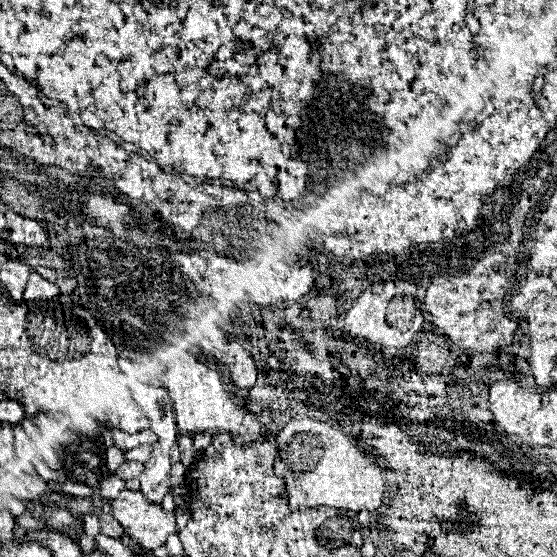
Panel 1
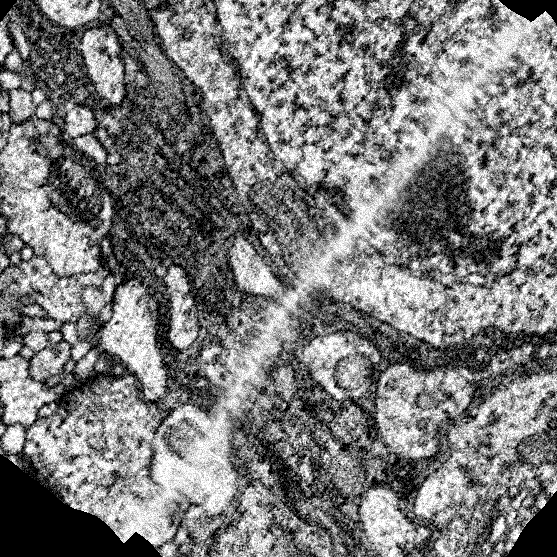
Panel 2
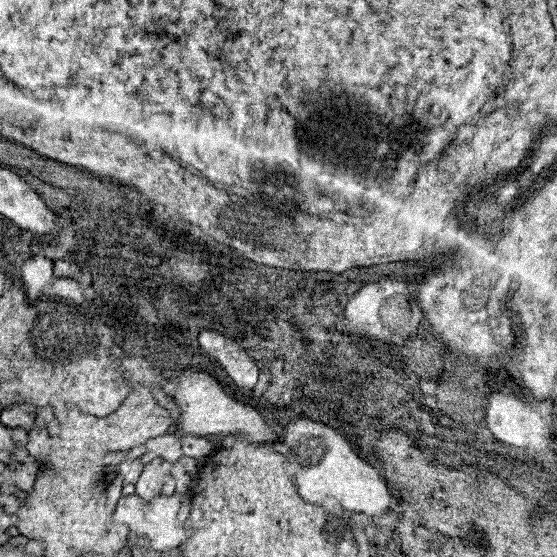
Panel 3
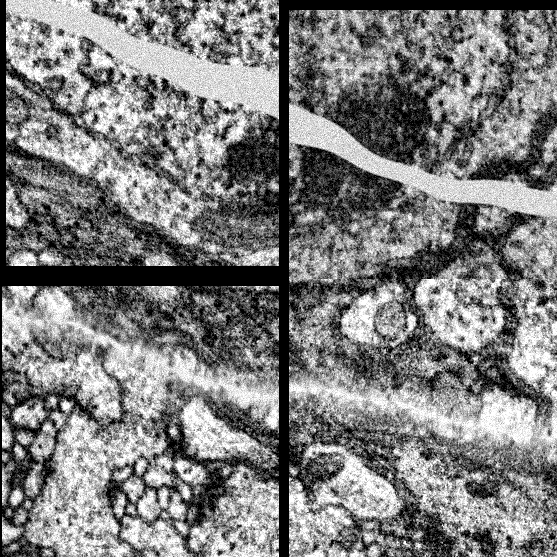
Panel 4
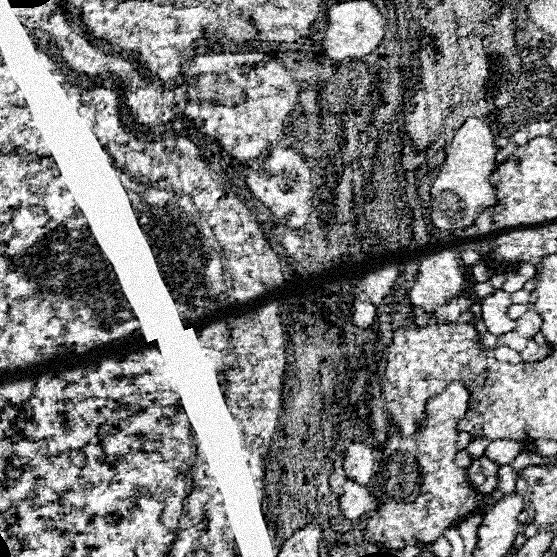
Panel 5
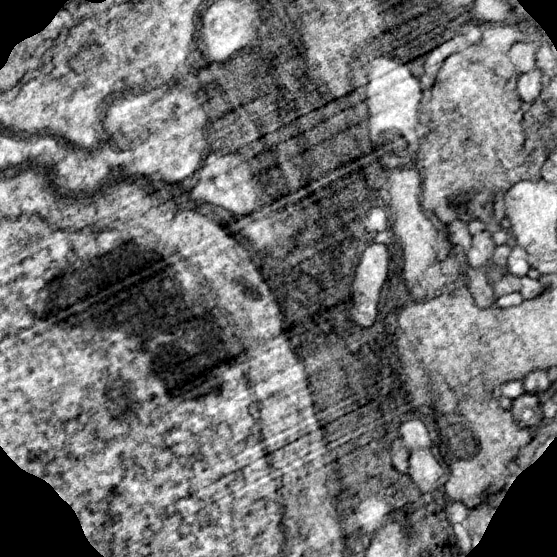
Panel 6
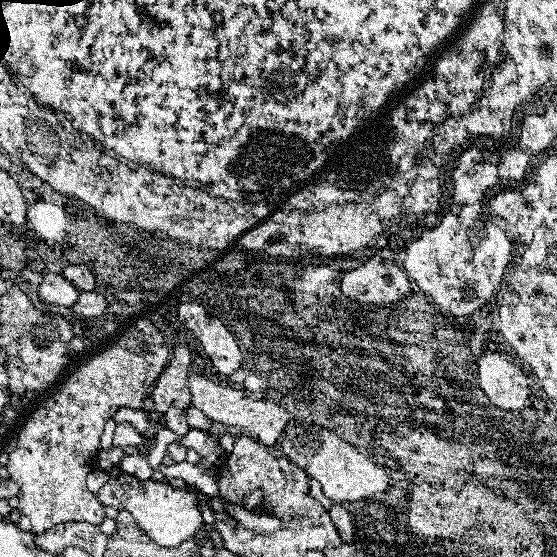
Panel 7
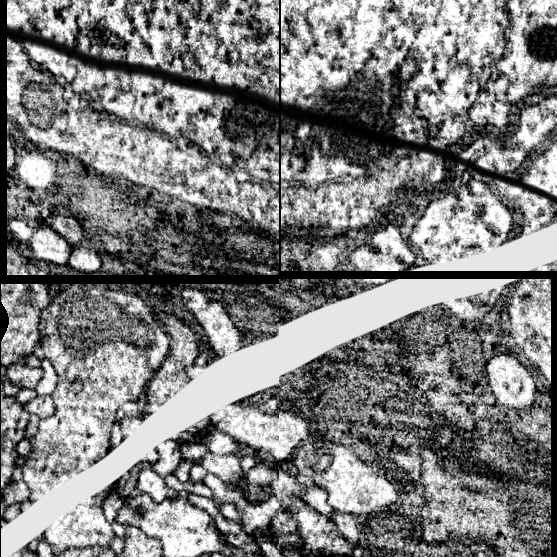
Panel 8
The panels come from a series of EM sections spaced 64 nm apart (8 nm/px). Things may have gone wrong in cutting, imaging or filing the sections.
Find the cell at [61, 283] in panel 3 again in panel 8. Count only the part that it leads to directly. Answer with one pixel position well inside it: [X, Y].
[87, 261]

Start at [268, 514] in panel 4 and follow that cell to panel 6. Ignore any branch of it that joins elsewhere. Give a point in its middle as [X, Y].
[474, 122]

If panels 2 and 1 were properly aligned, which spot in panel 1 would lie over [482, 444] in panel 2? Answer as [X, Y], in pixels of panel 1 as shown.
[548, 285]

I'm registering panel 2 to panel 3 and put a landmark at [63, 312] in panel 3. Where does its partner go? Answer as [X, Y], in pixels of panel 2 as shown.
[83, 169]

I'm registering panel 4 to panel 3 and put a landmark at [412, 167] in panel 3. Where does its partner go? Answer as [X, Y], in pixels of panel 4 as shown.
[425, 161]

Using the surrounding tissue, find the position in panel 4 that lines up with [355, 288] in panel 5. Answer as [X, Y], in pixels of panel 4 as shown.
[206, 357]

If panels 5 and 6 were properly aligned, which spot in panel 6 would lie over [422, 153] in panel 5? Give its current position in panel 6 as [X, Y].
[346, 106]

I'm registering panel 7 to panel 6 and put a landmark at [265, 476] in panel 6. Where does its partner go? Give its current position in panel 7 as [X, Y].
[140, 153]

